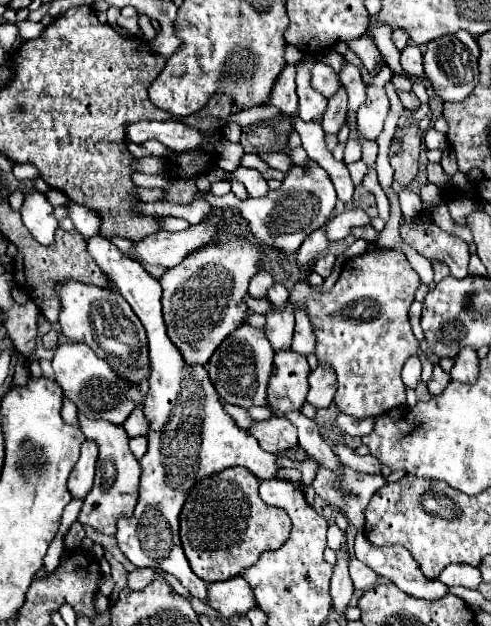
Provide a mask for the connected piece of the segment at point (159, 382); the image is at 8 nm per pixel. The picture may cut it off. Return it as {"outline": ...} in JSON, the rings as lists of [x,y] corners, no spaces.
{"outline":[[[91,237],[87,251],[103,273],[115,283],[119,293],[133,307],[147,331],[149,347],[149,391],[145,395],[143,413],[149,421],[147,453],[139,459],[139,499],[135,511],[117,523],[117,545],[135,567],[159,567],[175,575],[193,597],[207,601],[207,583],[199,579],[183,553],[179,539],[179,513],[189,495],[189,489],[207,475],[219,473],[227,467],[245,467],[259,479],[273,479],[277,473],[277,457],[259,447],[249,431],[239,429],[225,413],[219,395],[209,381],[205,365],[183,363],[183,355],[171,343],[161,317],[161,287],[137,261],[125,259],[121,251],[103,237]]]}

